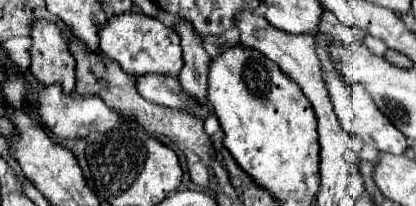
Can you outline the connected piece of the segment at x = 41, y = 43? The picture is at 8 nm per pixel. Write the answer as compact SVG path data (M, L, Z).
M35 22L35 34L31 34L33 46L31 46L31 72L35 74L35 78L39 80L39 84L43 86L51 86L51 84L59 84L63 94L73 94L75 92L75 58L69 50L67 40L63 38L61 30L51 24L51 22Z

